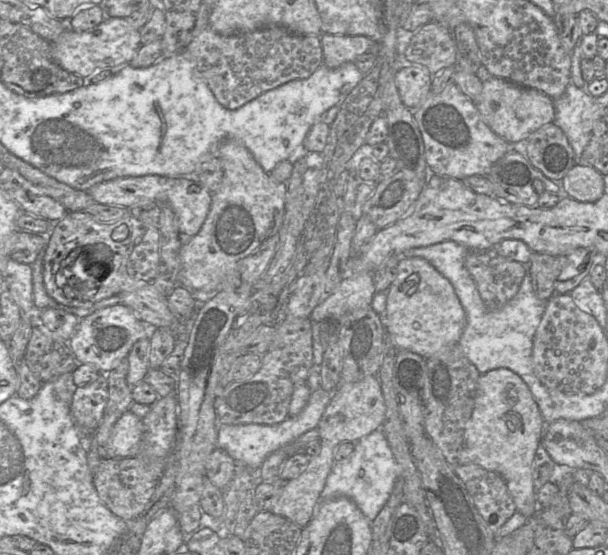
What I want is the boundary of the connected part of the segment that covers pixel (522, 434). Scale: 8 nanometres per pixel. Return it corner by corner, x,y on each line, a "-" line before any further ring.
497,368
480,374
472,415
464,431
464,444
457,455
458,463
477,464
497,473
505,481
516,506
526,519
537,509
532,483
532,464
542,439
543,417
528,386
516,373

